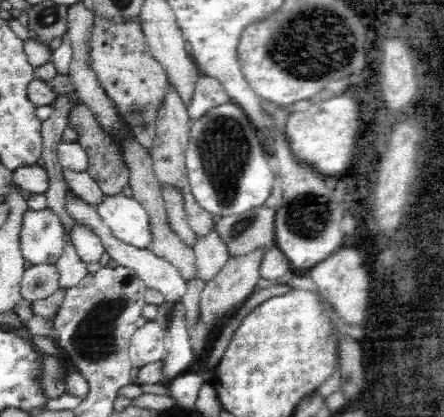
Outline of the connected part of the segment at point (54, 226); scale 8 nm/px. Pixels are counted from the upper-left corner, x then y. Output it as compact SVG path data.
M27 208L19 230L21 256L34 265L56 265L65 249L65 226L53 210Z

